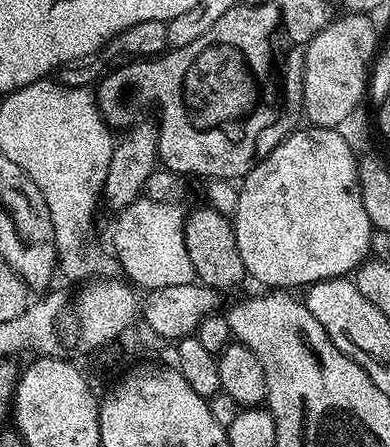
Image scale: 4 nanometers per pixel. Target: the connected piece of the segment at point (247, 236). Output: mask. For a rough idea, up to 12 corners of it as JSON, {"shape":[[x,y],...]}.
{"shape":[[296,128],[242,178],[250,280],[347,277],[373,226],[359,179]]}

